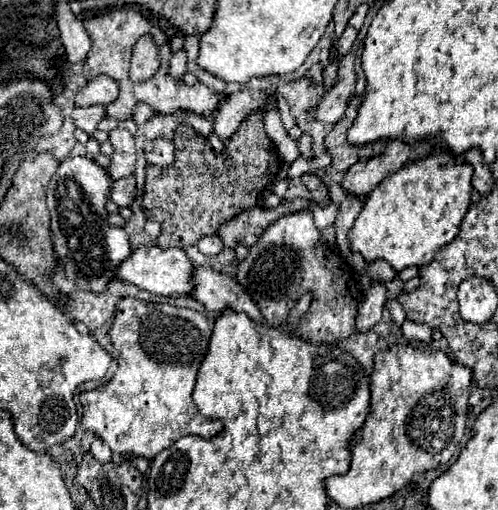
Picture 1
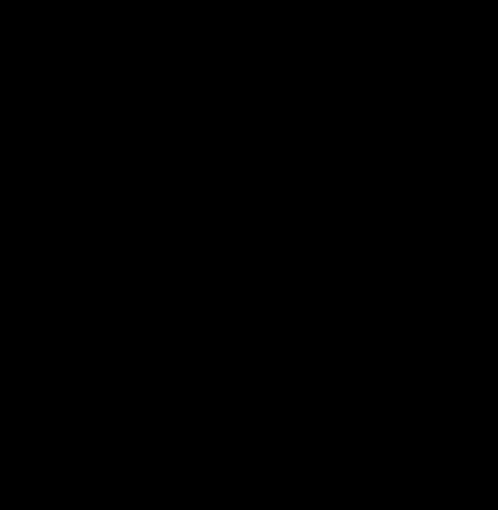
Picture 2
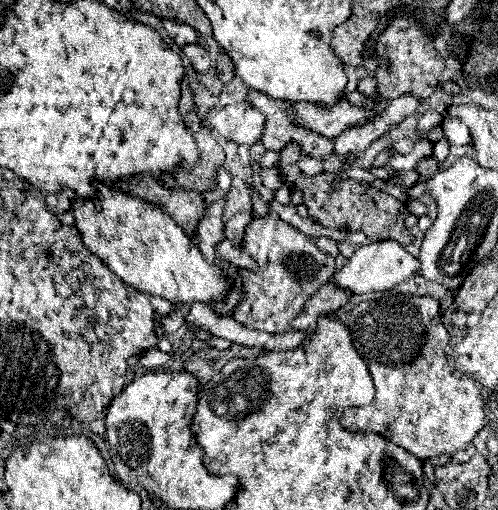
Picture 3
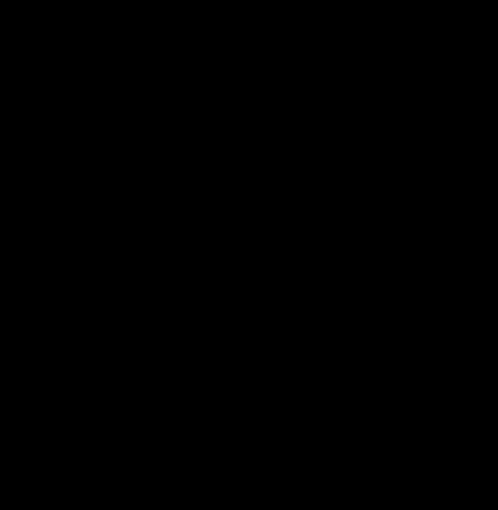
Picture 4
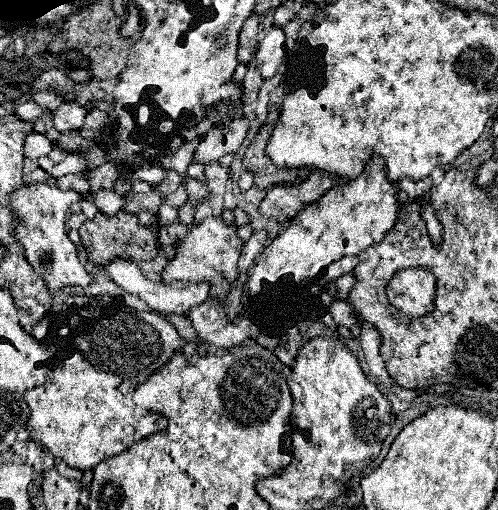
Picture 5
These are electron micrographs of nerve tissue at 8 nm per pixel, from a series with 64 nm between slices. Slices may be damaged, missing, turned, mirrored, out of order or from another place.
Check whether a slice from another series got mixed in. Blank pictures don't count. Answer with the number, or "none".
none

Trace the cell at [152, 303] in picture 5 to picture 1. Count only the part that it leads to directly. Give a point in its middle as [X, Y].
[166, 273]

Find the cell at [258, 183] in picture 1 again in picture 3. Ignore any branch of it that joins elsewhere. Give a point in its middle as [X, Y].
[336, 202]

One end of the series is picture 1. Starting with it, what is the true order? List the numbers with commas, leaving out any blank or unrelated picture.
1, 3, 5

